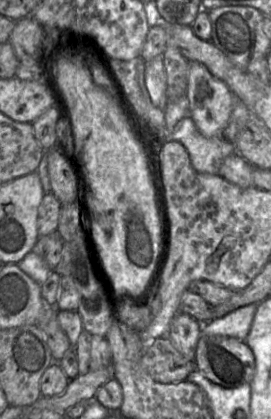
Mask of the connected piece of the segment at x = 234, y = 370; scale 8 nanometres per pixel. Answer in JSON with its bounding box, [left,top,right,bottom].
[194,334,255,388]

